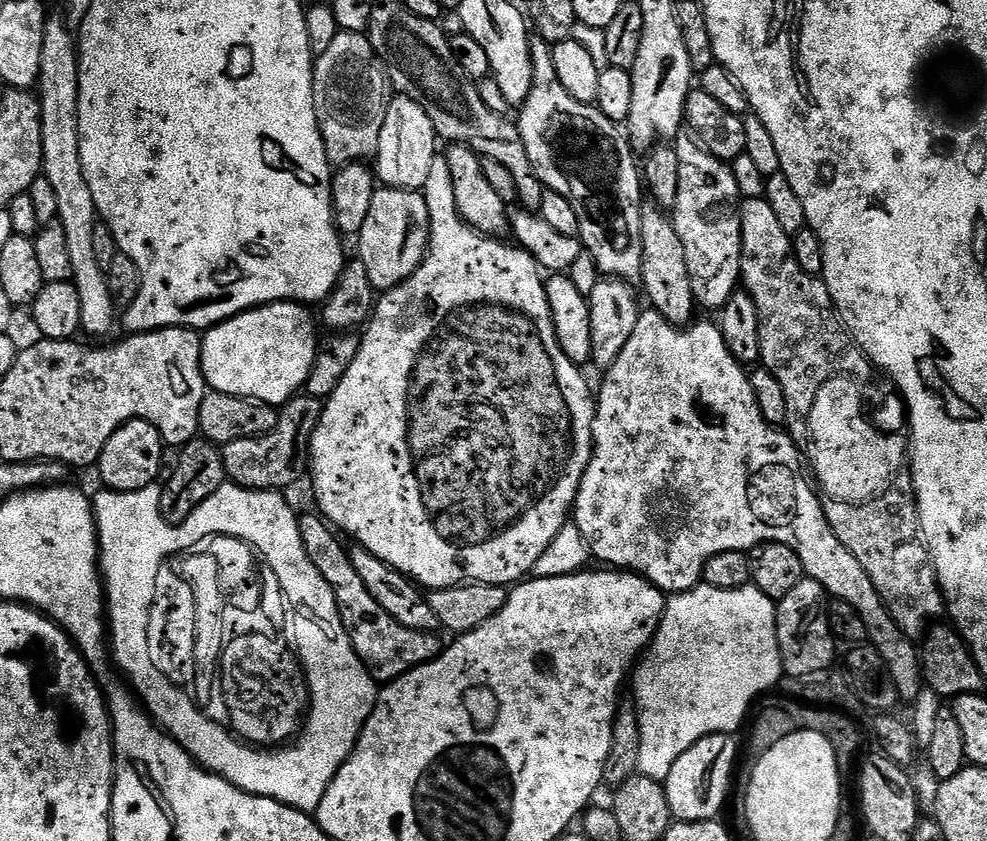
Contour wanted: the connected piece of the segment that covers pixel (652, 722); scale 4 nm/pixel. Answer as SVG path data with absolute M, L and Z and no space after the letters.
M703 582L697 584L688 592L677 592L667 597L664 606L664 617L660 619L656 636L634 672L634 680L636 676L634 703L636 709L640 712L640 729L642 730L642 747L638 750L639 775L663 782L670 774L670 766L674 766L674 762L678 762L678 758L682 758L682 754L686 754L686 750L690 750L690 746L694 746L694 742L698 742L707 736L735 733L734 730L743 722L744 715L747 714L748 707L752 704L752 699L759 692L764 692L767 688L774 687L775 684L777 687L781 683L780 647L776 641L776 605L777 601L771 600L766 594L762 594L762 590L758 590L754 586L722 590Z

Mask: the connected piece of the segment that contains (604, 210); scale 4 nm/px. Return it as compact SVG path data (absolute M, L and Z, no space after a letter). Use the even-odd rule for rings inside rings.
M539 38L532 40L530 46L530 58L534 66L534 82L530 94L526 98L526 102L519 109L520 120L518 119L518 127L522 134L522 142L526 146L526 152L530 154L530 160L536 170L536 176L539 177L540 183L550 192L556 192L559 196L565 196L567 200L571 200L574 210L578 214L578 222L580 223L579 243L584 244L583 247L592 255L594 262L598 266L601 274L608 278L618 280L626 280L629 282L639 281L642 274L642 172L638 167L638 156L634 151L629 137L622 131L621 125L616 124L612 120L606 118L606 114L602 114L595 103L583 104L578 102L578 98L574 98L574 94L570 94L570 90L566 90L566 86L562 86L562 82L558 82L558 70L555 69L554 58L552 57L553 45Z

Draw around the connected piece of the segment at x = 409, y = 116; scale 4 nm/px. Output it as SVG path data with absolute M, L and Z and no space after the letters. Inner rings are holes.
M397 95L388 106L382 138L374 157L374 171L381 185L389 188L423 189L430 166L438 158L438 137L426 110L408 96Z

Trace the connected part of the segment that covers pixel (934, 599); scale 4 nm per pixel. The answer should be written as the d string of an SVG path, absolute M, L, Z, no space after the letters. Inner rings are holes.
M901 471L893 477L884 492L863 503L828 498L823 501L823 505L830 530L834 530L838 542L842 542L842 546L846 546L846 550L858 558L858 566L862 566L870 582L874 582L874 590L878 590L898 630L902 630L902 634L909 640L919 641L930 625L945 615L946 605L922 539L911 471Z

